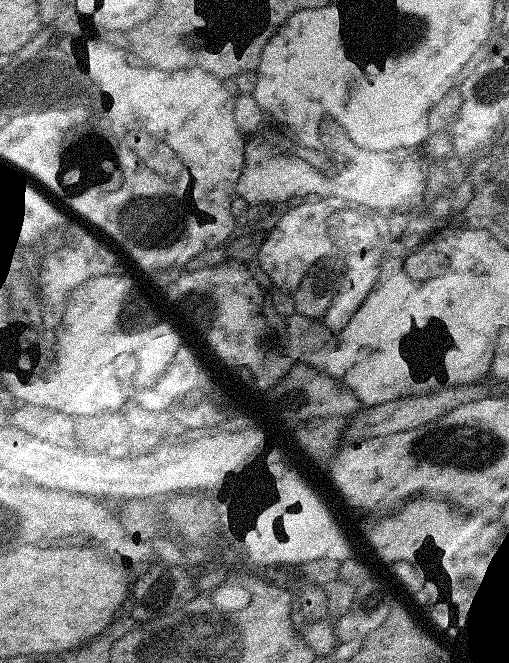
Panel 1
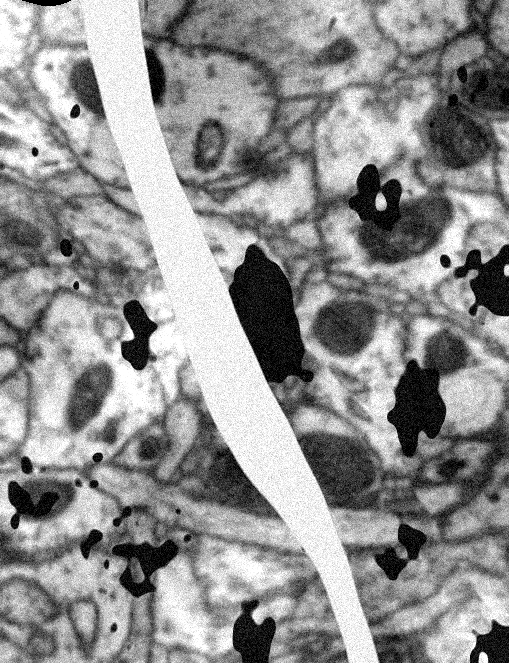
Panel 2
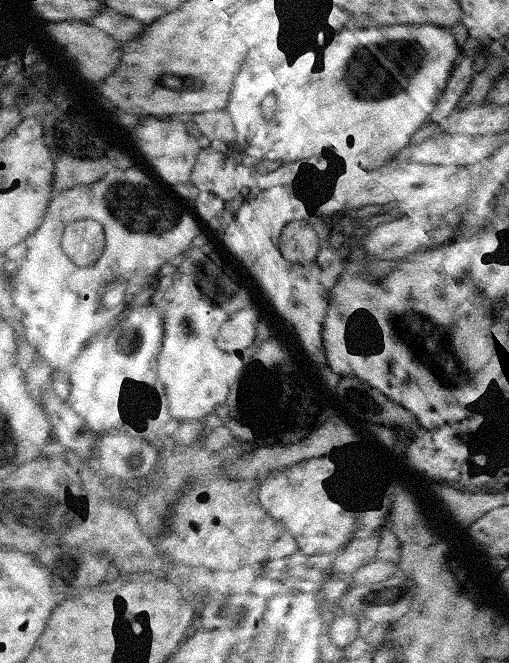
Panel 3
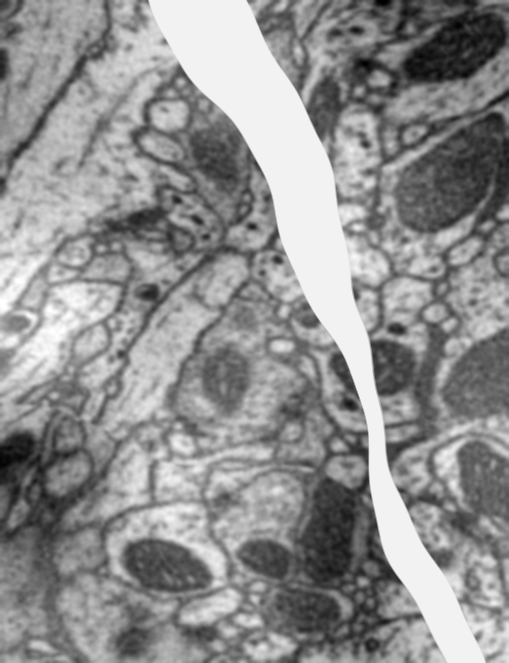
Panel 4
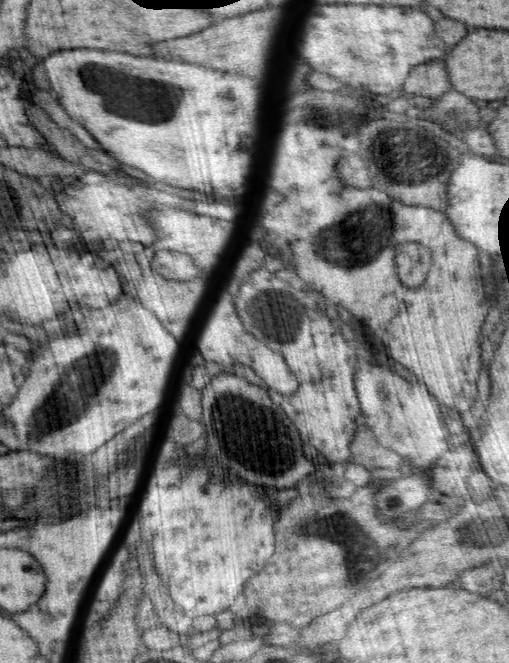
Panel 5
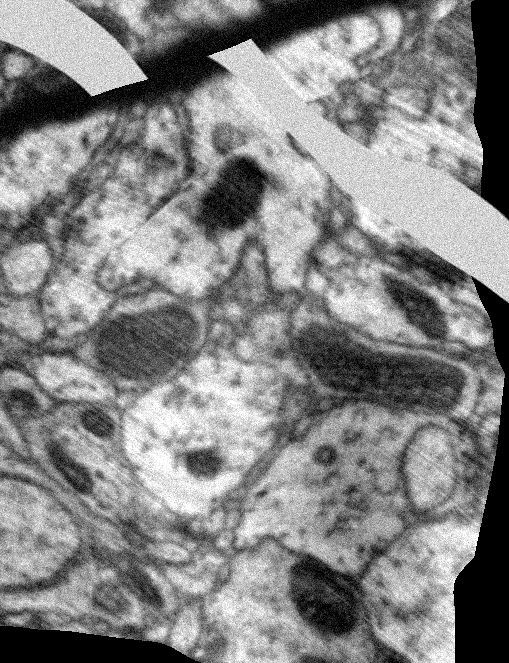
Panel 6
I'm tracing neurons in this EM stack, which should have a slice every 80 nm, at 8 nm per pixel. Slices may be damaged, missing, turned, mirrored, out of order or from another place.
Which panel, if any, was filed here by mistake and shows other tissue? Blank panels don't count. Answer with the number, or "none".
4

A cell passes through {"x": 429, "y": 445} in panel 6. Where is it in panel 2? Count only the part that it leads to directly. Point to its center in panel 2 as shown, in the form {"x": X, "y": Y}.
{"x": 24, "y": 603}

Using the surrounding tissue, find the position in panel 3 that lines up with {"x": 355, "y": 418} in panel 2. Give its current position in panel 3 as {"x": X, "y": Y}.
{"x": 249, "y": 346}

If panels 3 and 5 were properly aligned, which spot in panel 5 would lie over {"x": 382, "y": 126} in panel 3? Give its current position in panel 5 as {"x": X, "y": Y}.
{"x": 129, "y": 141}

